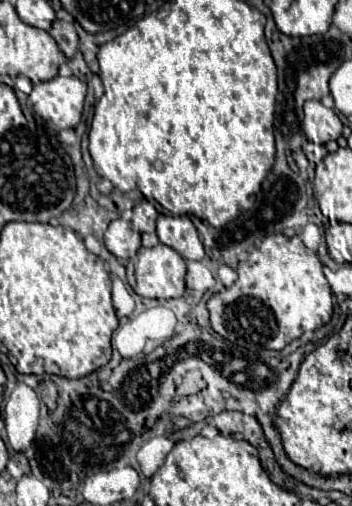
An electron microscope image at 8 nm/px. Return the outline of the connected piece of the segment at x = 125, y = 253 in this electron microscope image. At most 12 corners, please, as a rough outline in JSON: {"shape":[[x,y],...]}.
{"shape":[[116,219],[104,245],[118,259],[130,259],[142,247],[130,221]]}

